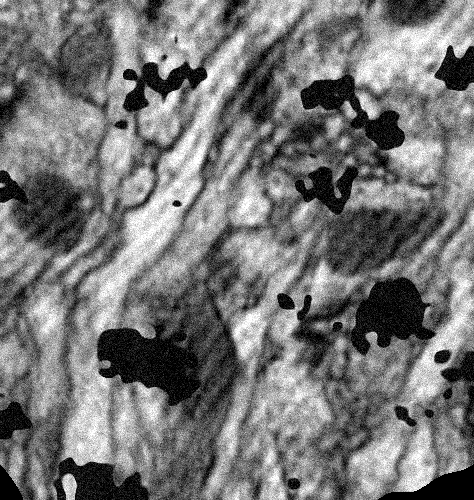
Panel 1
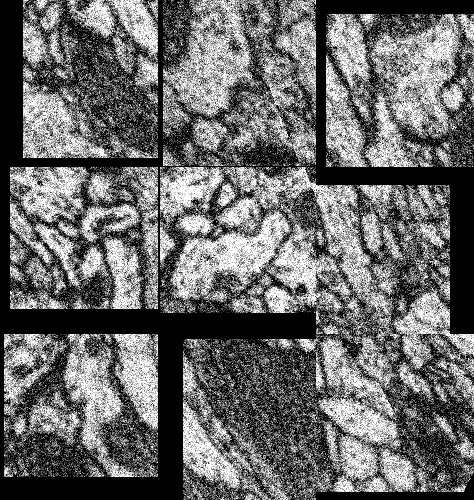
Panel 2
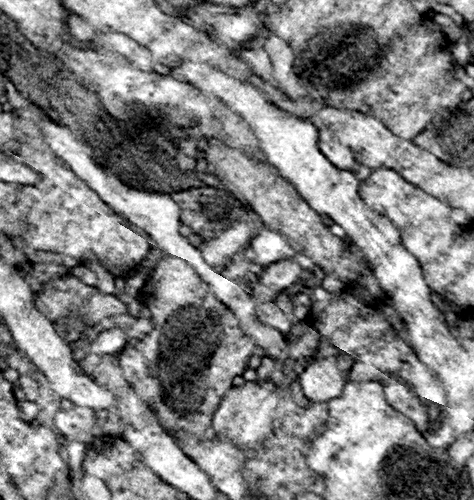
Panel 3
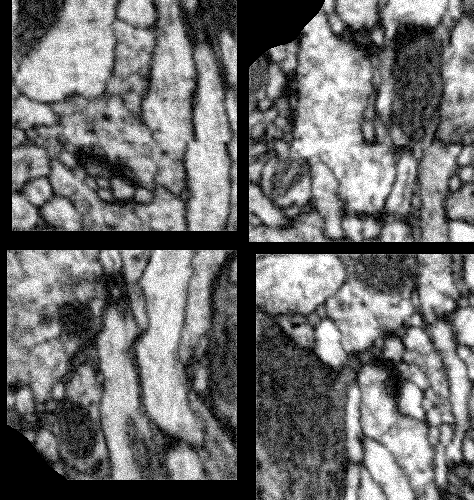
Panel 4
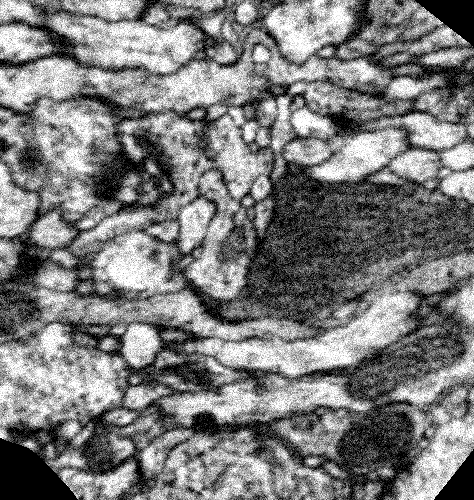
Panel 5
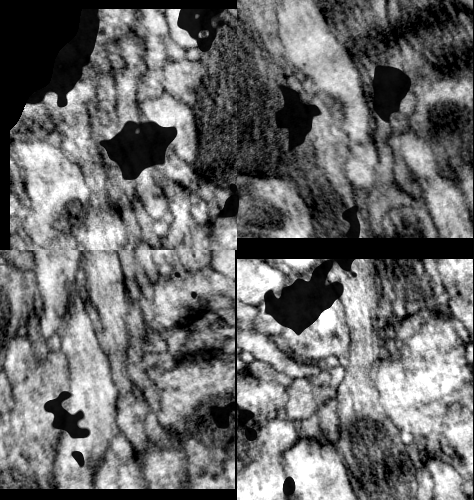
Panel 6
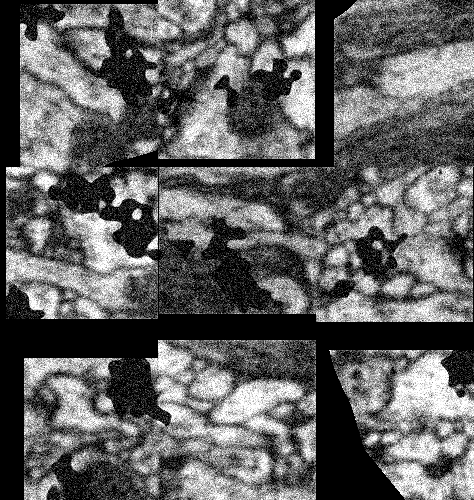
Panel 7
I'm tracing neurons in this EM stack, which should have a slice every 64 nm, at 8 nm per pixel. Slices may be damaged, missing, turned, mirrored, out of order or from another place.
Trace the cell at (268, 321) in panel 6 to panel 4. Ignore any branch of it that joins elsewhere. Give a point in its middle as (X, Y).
(38, 190)

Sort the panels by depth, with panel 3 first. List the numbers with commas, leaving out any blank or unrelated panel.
3, 1, 4, 2, 5, 7, 6

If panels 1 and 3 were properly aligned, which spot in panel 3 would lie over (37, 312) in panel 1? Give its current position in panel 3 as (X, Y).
(241, 20)

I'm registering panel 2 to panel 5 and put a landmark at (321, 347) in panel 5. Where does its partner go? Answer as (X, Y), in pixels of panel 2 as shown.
(152, 386)

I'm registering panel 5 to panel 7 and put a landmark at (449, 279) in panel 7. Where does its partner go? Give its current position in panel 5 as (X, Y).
(165, 131)

